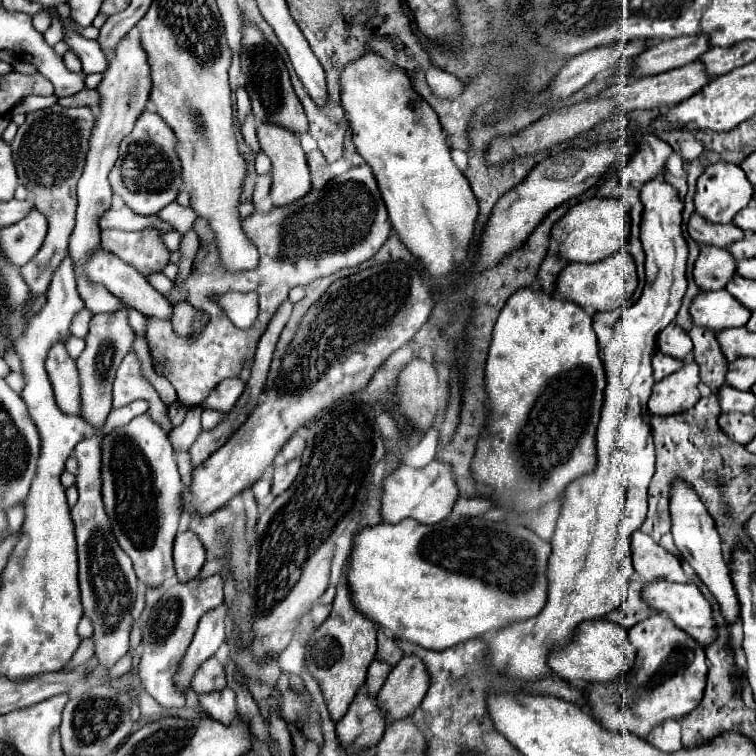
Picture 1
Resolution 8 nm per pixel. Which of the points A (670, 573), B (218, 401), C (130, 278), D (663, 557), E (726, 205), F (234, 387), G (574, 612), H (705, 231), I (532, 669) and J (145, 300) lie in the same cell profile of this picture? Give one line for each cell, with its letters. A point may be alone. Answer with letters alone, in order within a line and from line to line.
A D
B F
C J
E
G I
H

